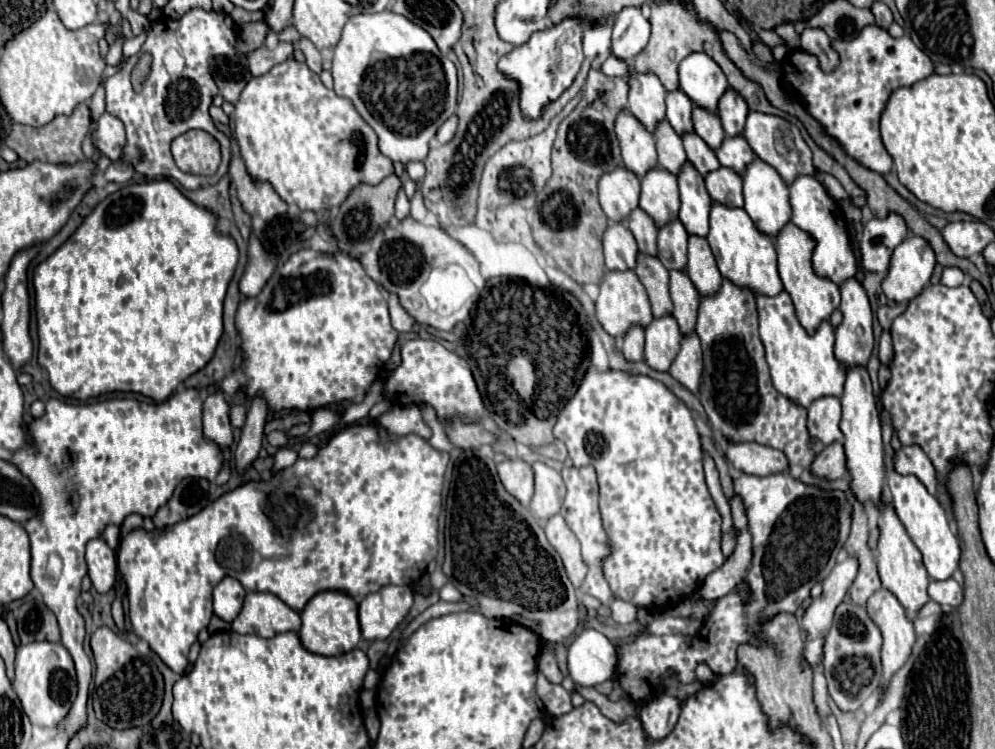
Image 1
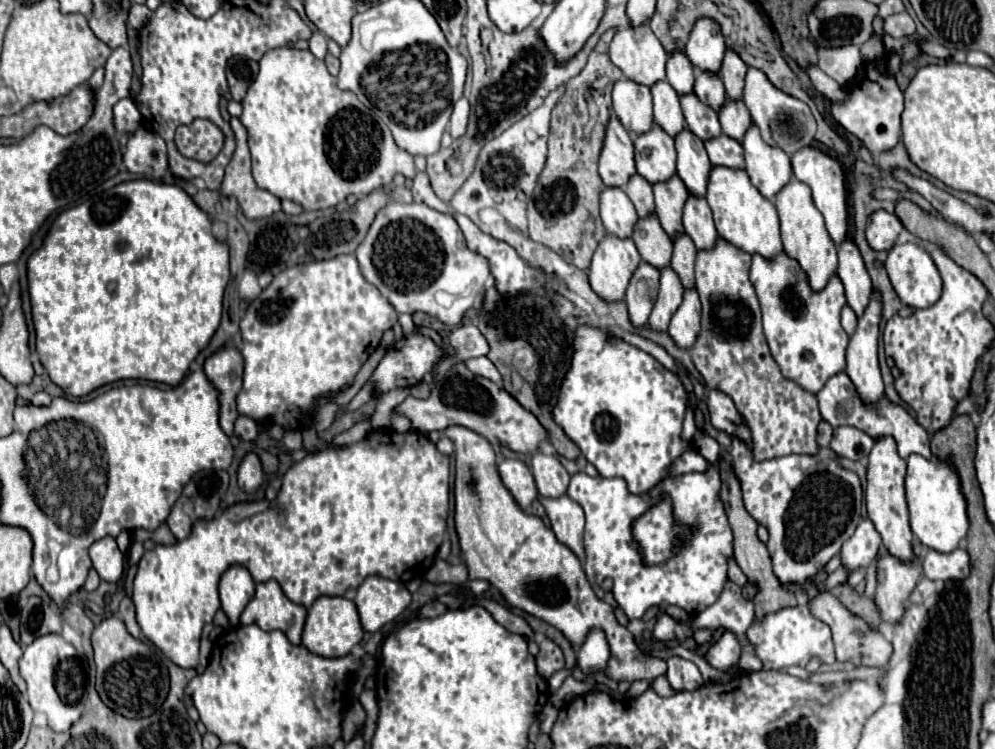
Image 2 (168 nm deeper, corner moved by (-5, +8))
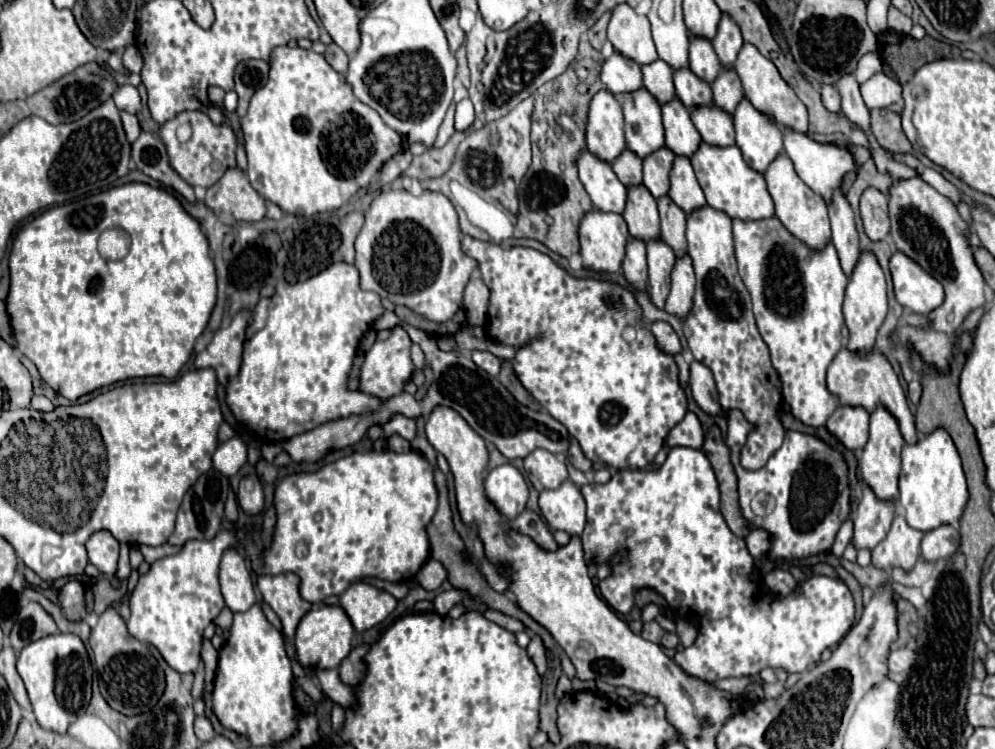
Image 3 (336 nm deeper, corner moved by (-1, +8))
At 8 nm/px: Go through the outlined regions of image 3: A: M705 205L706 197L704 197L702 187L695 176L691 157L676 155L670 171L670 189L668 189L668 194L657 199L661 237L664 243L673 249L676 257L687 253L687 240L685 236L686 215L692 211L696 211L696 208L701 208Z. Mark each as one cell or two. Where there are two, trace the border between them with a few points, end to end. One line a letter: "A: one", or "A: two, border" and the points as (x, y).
A: two, border (667, 194), (676, 204), (686, 214)

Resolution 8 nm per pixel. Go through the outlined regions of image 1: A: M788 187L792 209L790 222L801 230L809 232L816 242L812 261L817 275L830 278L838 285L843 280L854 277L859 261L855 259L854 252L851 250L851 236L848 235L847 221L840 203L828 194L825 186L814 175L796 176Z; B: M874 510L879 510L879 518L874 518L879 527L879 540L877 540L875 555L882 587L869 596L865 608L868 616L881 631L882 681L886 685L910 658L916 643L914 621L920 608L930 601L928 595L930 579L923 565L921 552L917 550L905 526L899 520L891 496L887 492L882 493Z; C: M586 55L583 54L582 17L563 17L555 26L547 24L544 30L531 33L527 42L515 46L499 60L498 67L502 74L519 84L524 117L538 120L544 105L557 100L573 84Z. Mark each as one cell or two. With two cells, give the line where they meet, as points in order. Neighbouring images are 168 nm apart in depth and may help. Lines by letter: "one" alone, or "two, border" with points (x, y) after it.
A: one
B: two, border (882, 587), (886, 587), (897, 598), (905, 609), (906, 614), (913, 621)
C: one

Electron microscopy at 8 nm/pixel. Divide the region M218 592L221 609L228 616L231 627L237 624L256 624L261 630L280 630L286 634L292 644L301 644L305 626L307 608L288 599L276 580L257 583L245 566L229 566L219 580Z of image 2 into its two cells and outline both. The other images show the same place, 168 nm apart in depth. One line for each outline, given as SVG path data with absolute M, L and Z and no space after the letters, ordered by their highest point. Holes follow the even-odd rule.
M240 565L229 566L219 581L221 609L228 616L231 627L237 626L244 608L254 597L257 582L248 569Z
M276 580L257 583L239 624L256 624L261 630L280 630L292 644L301 644L307 608L288 599Z

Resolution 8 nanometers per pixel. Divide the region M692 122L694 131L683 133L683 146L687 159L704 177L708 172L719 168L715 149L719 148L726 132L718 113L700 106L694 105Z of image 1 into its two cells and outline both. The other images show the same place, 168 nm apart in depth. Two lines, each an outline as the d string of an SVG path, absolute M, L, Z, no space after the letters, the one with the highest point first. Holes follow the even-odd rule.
M694 105L692 122L694 132L698 132L699 136L702 136L703 140L710 144L710 148L714 150L719 148L720 141L723 141L726 132L718 113Z
M698 132L683 133L682 141L687 159L693 163L703 177L708 172L719 168L720 162L715 150L710 148L710 144L707 144L703 137L699 136Z

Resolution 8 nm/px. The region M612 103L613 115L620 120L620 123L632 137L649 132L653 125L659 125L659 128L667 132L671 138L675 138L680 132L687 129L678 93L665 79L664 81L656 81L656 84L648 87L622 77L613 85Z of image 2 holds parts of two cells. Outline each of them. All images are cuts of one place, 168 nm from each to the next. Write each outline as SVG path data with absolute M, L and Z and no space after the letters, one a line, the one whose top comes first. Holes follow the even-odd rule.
M622 77L613 85L613 115L632 137L649 132L654 123L650 87Z
M665 79L656 81L650 90L655 125L659 125L659 128L667 132L668 136L675 138L680 132L687 129L678 93Z

